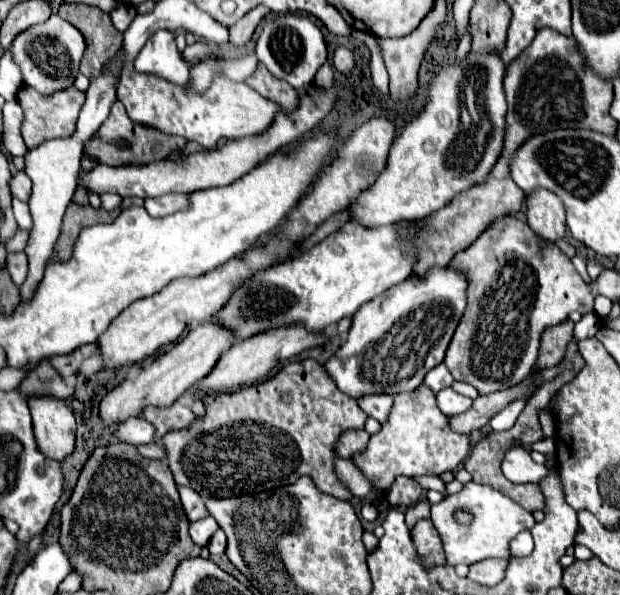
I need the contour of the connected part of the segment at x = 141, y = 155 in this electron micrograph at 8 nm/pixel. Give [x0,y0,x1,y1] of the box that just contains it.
[85,100,185,166]

